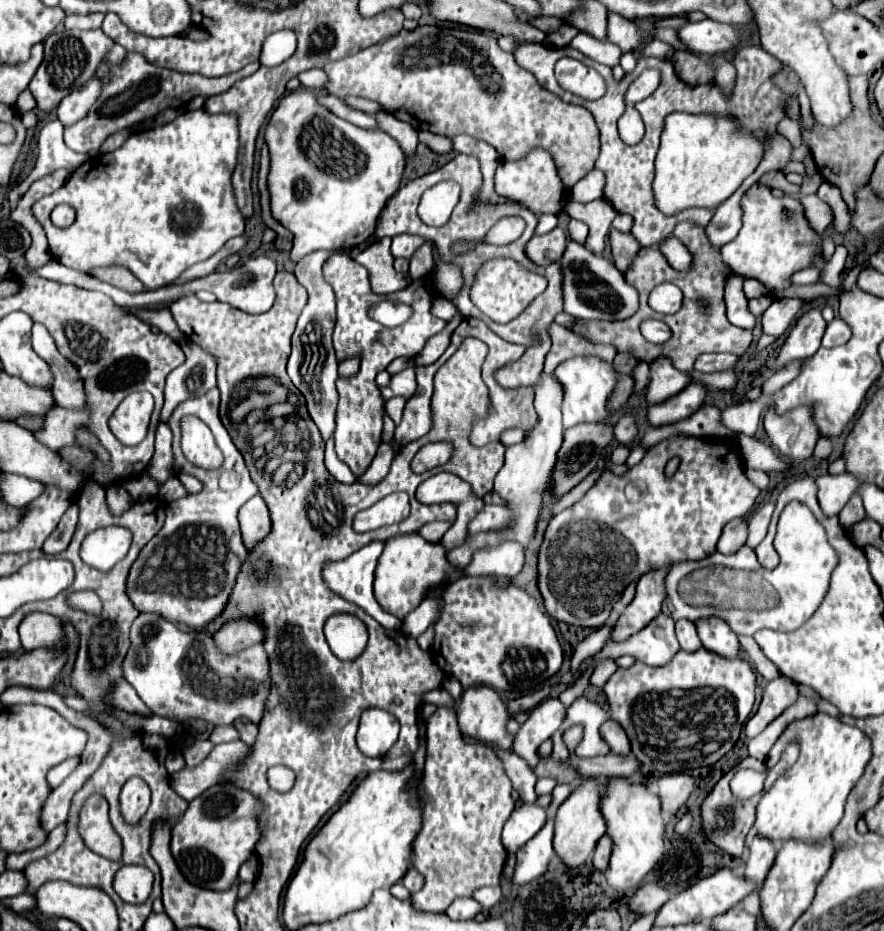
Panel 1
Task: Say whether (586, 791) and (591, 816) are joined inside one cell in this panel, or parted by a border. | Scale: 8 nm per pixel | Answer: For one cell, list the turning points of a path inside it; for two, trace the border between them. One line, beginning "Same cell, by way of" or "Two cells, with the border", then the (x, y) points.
Same cell, by way of (590, 804)

